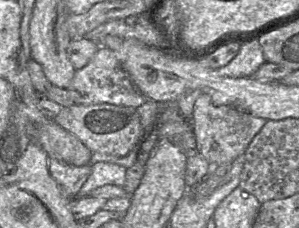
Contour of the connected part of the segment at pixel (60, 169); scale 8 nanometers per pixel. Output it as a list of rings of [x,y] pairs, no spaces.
[[[49,158],[48,169],[63,194],[66,197],[76,198],[91,174],[92,165],[74,166]]]

